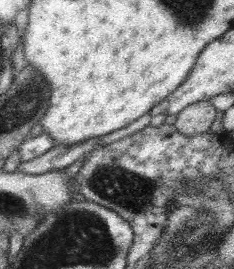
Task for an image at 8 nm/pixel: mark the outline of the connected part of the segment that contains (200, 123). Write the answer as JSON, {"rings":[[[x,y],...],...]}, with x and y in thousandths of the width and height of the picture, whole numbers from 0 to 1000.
{"rings":[[[893,372],[825,383],[752,424],[739,468],[791,506],[863,498],[897,483],[902,454],[919,446],[919,413]]]}

